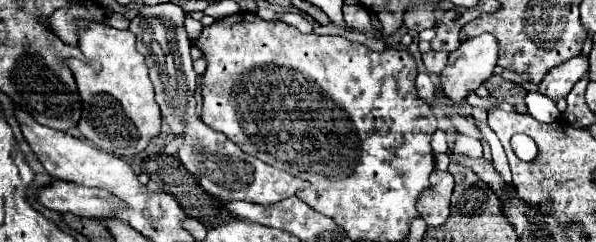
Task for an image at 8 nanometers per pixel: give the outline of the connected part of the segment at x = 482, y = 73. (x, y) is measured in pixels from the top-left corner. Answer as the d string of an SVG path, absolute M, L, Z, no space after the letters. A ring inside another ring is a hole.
M482 33L474 39L466 39L456 51L450 53L448 65L440 73L438 85L440 85L442 95L448 97L452 101L452 105L462 105L464 99L480 87L480 83L490 79L490 75L494 71L494 65L496 65L496 59L498 59L498 43L494 41L494 35Z

